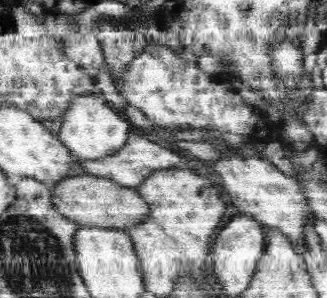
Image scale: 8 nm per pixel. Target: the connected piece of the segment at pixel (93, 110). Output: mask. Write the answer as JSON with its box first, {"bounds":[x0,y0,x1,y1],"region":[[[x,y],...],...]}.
{"bounds":[57,94,130,161],"region":[[[93,94],[77,98],[65,111],[64,122],[57,130],[59,139],[72,151],[80,161],[99,161],[114,157],[128,142],[130,121],[124,120],[116,109]]]}

